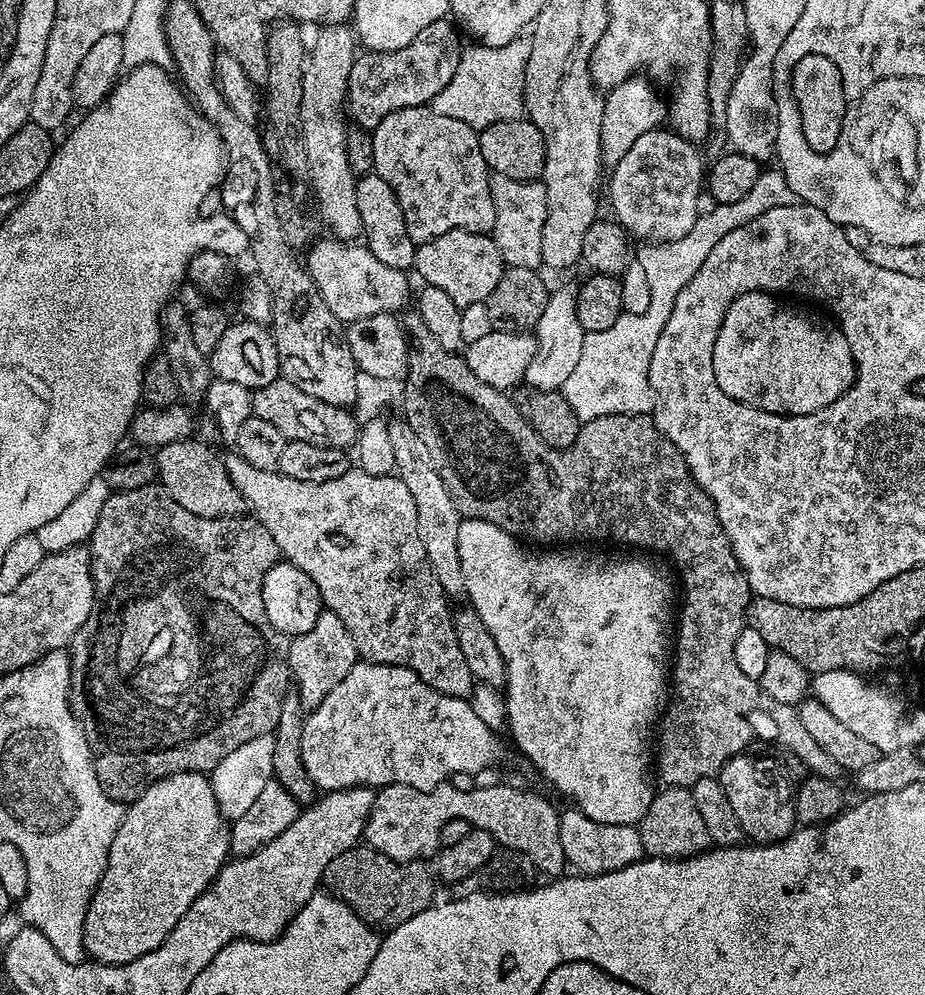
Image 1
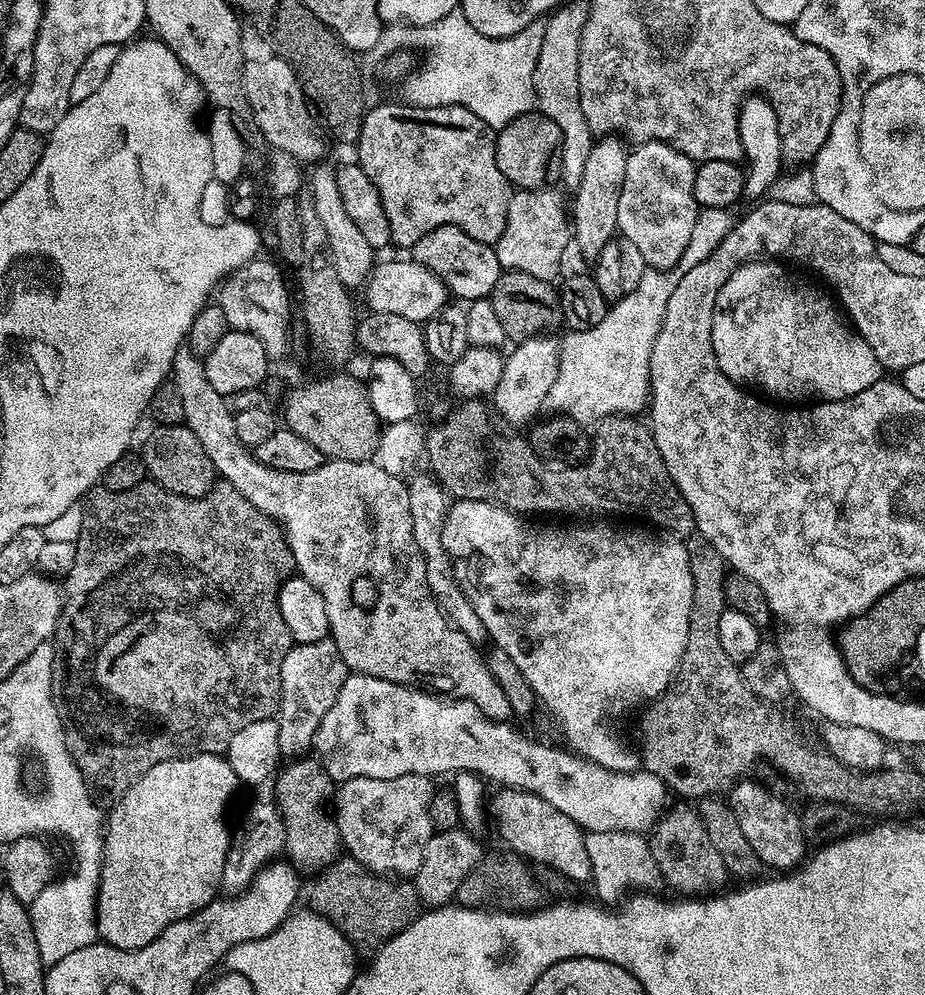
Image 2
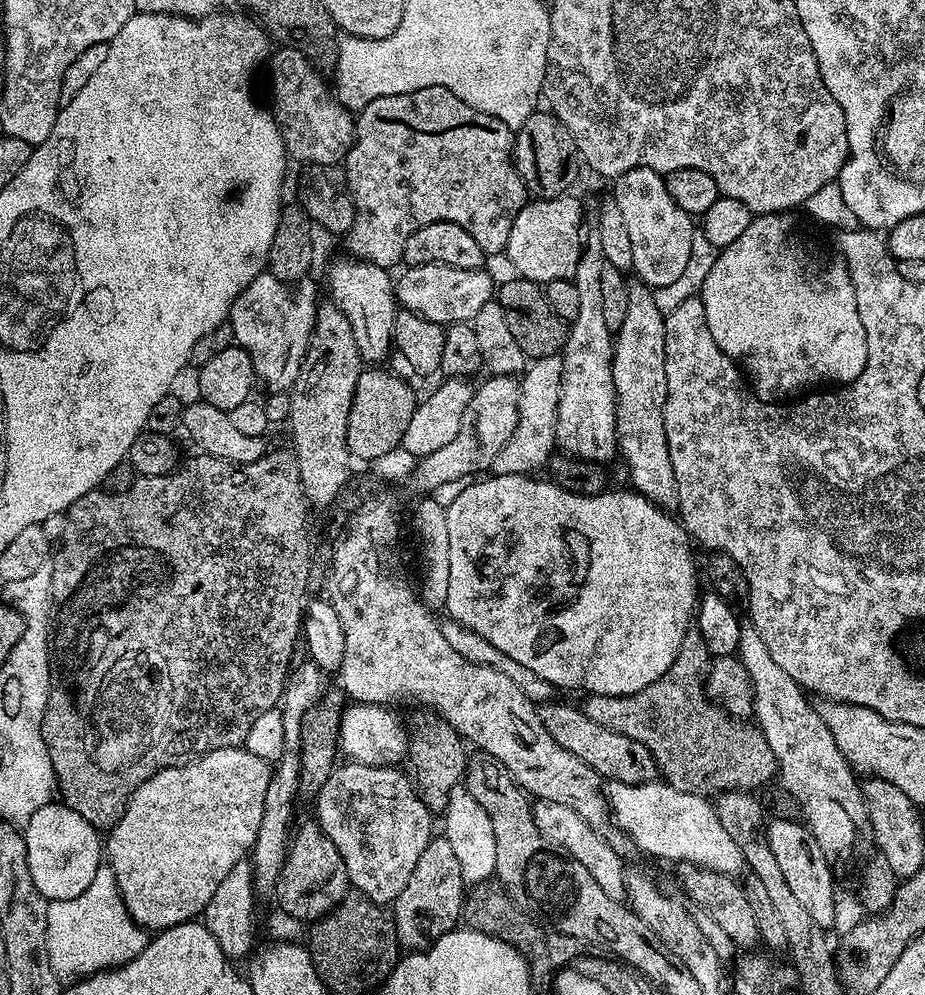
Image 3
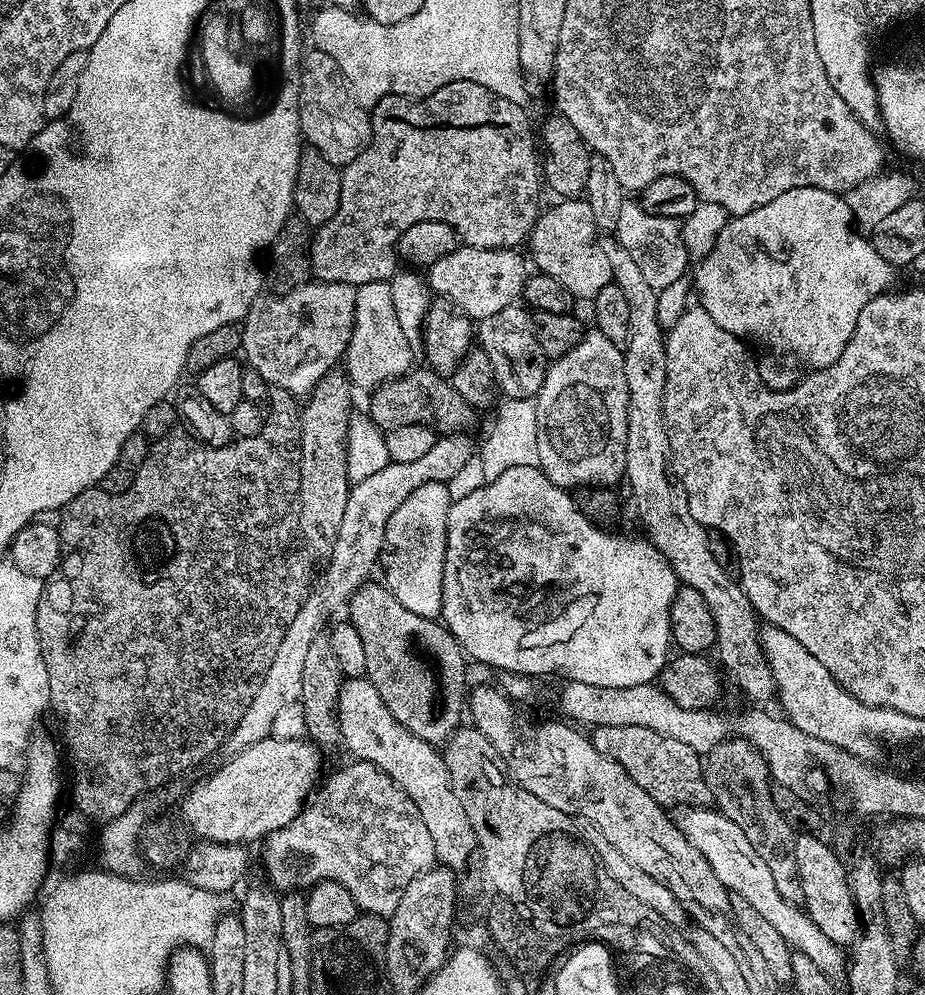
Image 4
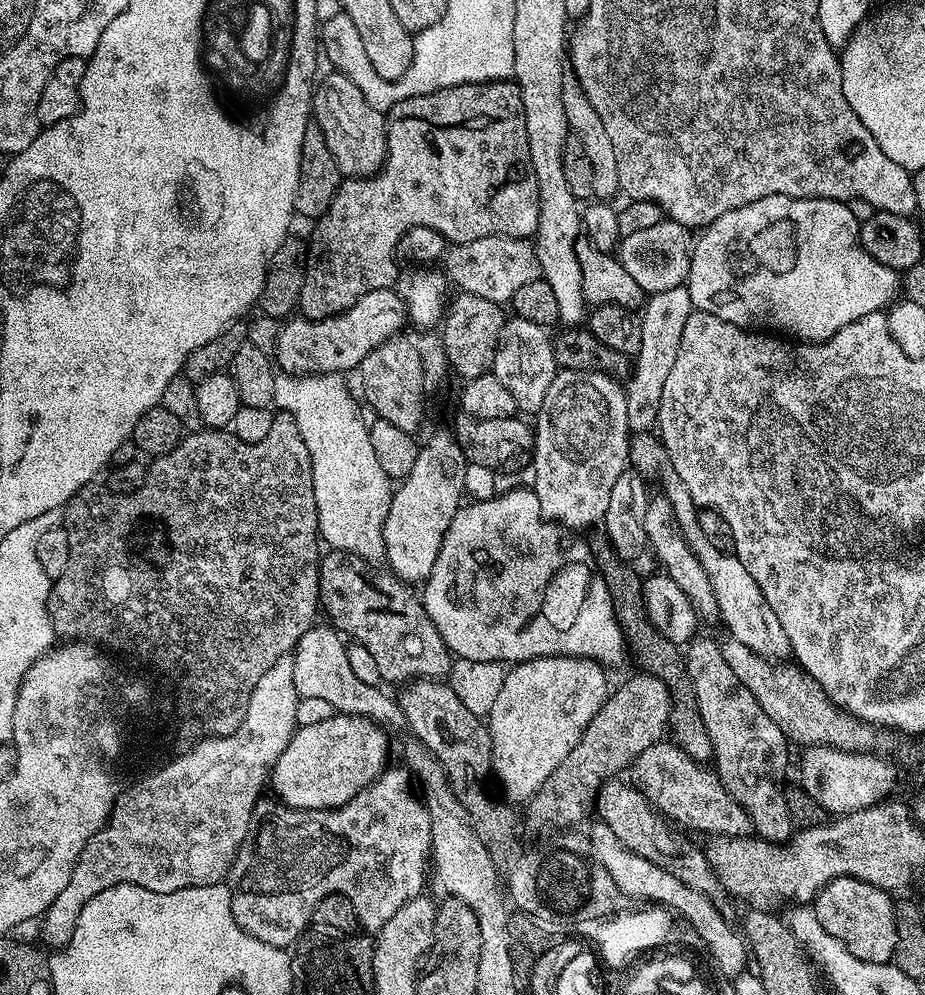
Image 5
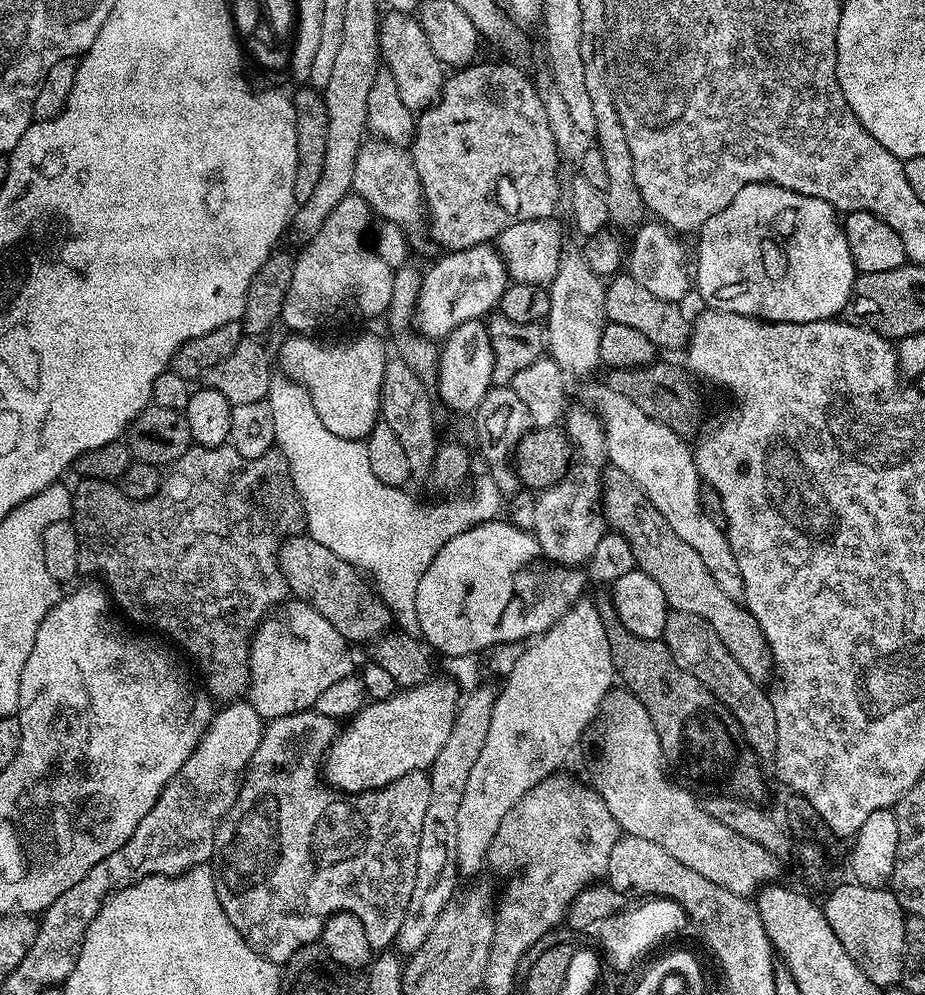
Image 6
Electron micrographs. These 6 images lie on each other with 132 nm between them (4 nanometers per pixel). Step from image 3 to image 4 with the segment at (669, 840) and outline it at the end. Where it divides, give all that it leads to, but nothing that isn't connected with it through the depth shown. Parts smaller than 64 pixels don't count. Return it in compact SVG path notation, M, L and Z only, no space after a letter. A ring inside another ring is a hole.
M712 806L677 807L674 819L678 830L682 830L686 839L700 851L702 858L710 862L710 870L718 874L718 882L722 882L722 886L726 886L729 892L746 898L746 902L750 902L750 906L754 906L754 910L758 910L758 914L762 914L762 918L766 918L766 922L770 922L770 926L774 926L774 930L778 930L778 934L786 938L793 950L806 954L828 977L836 978L840 971L845 971L845 949L830 942L830 938L826 938L826 934L822 934L818 926L814 926L803 907L796 907L782 898L770 868L750 846L749 839L742 834L741 827L736 826Z

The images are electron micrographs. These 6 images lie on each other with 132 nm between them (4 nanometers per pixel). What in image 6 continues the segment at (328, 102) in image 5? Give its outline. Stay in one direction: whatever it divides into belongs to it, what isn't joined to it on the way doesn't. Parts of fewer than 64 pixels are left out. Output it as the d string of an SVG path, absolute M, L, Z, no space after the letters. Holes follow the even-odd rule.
M365 139L358 150L358 158L354 162L352 192L363 198L377 217L384 216L380 218L400 224L405 230L412 230L419 220L425 219L426 209L423 205L424 191L411 151L407 147L390 144L387 140L371 139Z

